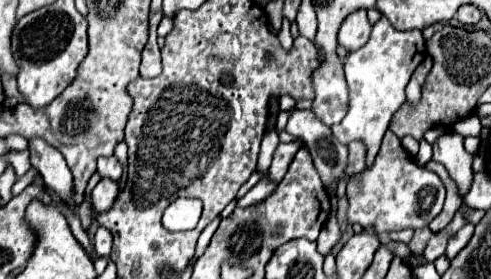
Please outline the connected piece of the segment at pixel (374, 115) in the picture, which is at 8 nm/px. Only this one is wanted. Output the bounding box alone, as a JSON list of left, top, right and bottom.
[331,17,425,165]

